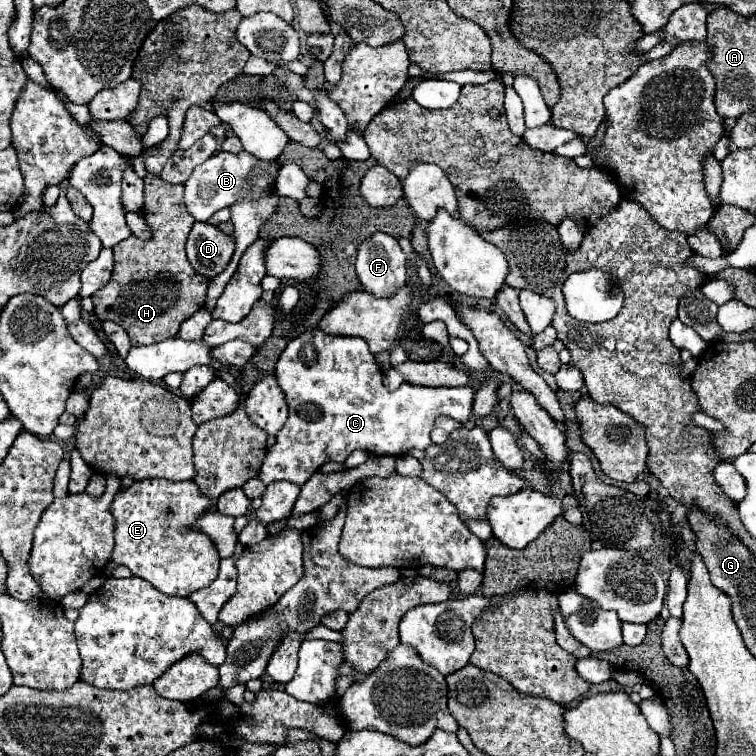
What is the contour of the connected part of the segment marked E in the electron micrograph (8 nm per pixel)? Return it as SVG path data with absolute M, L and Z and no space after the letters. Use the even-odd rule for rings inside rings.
M142 479L126 489L118 489L110 511L114 515L114 551L106 575L118 565L126 565L132 575L146 579L164 595L188 597L190 593L210 585L218 577L220 557L202 531L196 531L196 521L210 507L210 499L202 495L194 481L168 481L168 479Z

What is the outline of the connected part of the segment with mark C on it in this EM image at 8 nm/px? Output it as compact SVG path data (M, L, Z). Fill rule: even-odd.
M322 329L306 331L300 337L292 339L288 347L276 361L276 381L286 395L290 407L290 417L286 419L282 431L276 435L276 445L266 451L260 479L270 485L274 481L306 483L310 475L328 461L344 463L354 449L374 451L380 455L400 457L410 449L426 449L430 445L430 431L438 415L448 415L460 423L466 423L474 417L472 387L418 387L402 383L398 391L388 391L382 385L382 371L378 369L374 355L368 349L368 343L362 337L344 337L328 335Z

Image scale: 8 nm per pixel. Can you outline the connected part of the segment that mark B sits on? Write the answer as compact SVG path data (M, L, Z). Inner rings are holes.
M218 151L206 163L198 165L190 179L184 185L184 203L188 213L196 221L208 221L216 211L230 207L242 199L260 199L272 187L272 175L266 169L258 171L258 159L248 151L240 151L238 155L228 151Z

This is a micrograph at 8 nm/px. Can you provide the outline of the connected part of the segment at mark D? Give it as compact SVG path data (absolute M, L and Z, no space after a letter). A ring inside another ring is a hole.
M194 223L186 253L196 273L212 279L224 271L234 253L234 239L210 223Z

